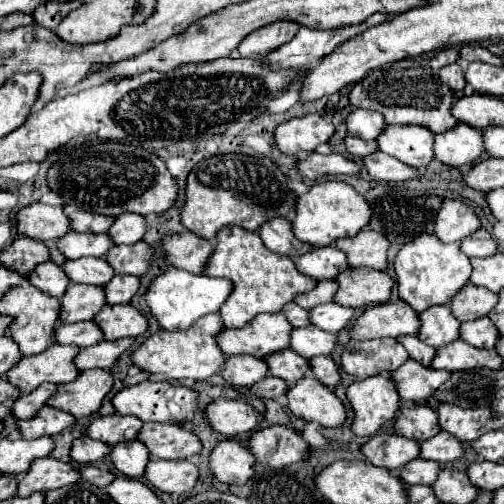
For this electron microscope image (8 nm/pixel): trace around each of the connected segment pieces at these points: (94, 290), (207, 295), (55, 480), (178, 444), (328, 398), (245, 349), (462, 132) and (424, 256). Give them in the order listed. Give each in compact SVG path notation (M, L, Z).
M71 284L61 298L59 320L63 324L91 320L101 310L103 304L105 304L103 286Z
M169 268L167 272L159 274L147 288L145 292L145 302L149 312L157 318L159 326L165 330L185 330L191 326L191 322L195 322L197 318L217 312L221 308L221 304L227 300L227 296L231 294L233 284L227 278L211 278L211 276L197 276L197 274L189 274L185 270L177 270L177 268Z
M37 458L35 462L31 462L27 474L21 474L17 480L17 496L27 498L33 492L47 492L73 484L79 480L79 474L69 462L61 462L55 458Z
M143 424L139 432L139 442L143 442L151 458L179 460L189 458L201 450L201 442L195 434L183 430L179 424Z
M305 376L287 390L287 406L295 418L321 426L341 426L345 422L343 402L313 376Z
M259 314L259 318L253 318L239 330L221 330L215 340L219 342L219 348L235 348L231 352L223 352L227 356L251 354L263 358L277 350L289 348L291 330L293 326L283 314Z
M457 124L455 128L435 136L435 160L461 168L475 164L483 156L481 130L467 124Z
M421 234L415 240L407 242L395 256L393 262L397 274L399 298L411 304L415 312L423 312L435 304L447 304L449 298L467 284L471 274L469 258L455 244L443 244L435 234Z

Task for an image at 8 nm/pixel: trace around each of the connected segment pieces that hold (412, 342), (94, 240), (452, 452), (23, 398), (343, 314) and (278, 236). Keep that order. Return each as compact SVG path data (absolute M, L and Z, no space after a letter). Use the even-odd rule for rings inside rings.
M407 336L407 338L399 338L399 342L407 348L407 352L409 352L409 358L413 358L413 360L417 360L419 364L423 364L423 366L429 366L429 362L431 362L431 358L435 356L435 348L431 348L431 346L427 346L427 344L423 344L417 336Z
M67 232L63 238L57 240L59 252L67 258L83 258L83 256L105 256L109 248L113 246L111 238L107 234L77 234L77 232Z
M441 430L435 438L421 442L421 454L419 456L423 460L435 460L439 464L445 464L445 462L453 462L459 456L463 456L463 446L449 432Z
M43 384L43 386L37 386L31 394L21 394L15 402L13 402L13 406L11 406L11 412L13 412L13 416L17 416L17 418L33 418L35 416L35 412L41 408L41 406L45 406L45 402L47 402L47 398L55 392L55 384Z
M335 302L319 304L309 310L309 320L313 326L319 326L321 330L327 330L331 334L337 334L343 326L347 326L353 318L353 308L339 306Z
M273 218L271 222L265 222L259 228L259 236L263 240L263 244L271 250L271 252L279 252L279 254L287 254L289 258L301 256L307 250L311 250L309 244L305 242L297 242L297 238L291 232L291 222L287 218Z

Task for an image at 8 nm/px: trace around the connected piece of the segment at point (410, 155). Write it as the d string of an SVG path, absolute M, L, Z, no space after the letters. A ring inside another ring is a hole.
M387 126L383 128L383 134L379 134L377 144L381 152L391 154L393 158L399 158L407 166L425 168L433 158L433 136L435 134L423 126Z

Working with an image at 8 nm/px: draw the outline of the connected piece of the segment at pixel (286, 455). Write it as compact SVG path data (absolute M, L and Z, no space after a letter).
M269 426L253 432L247 446L259 466L283 468L307 458L307 442L285 426Z

